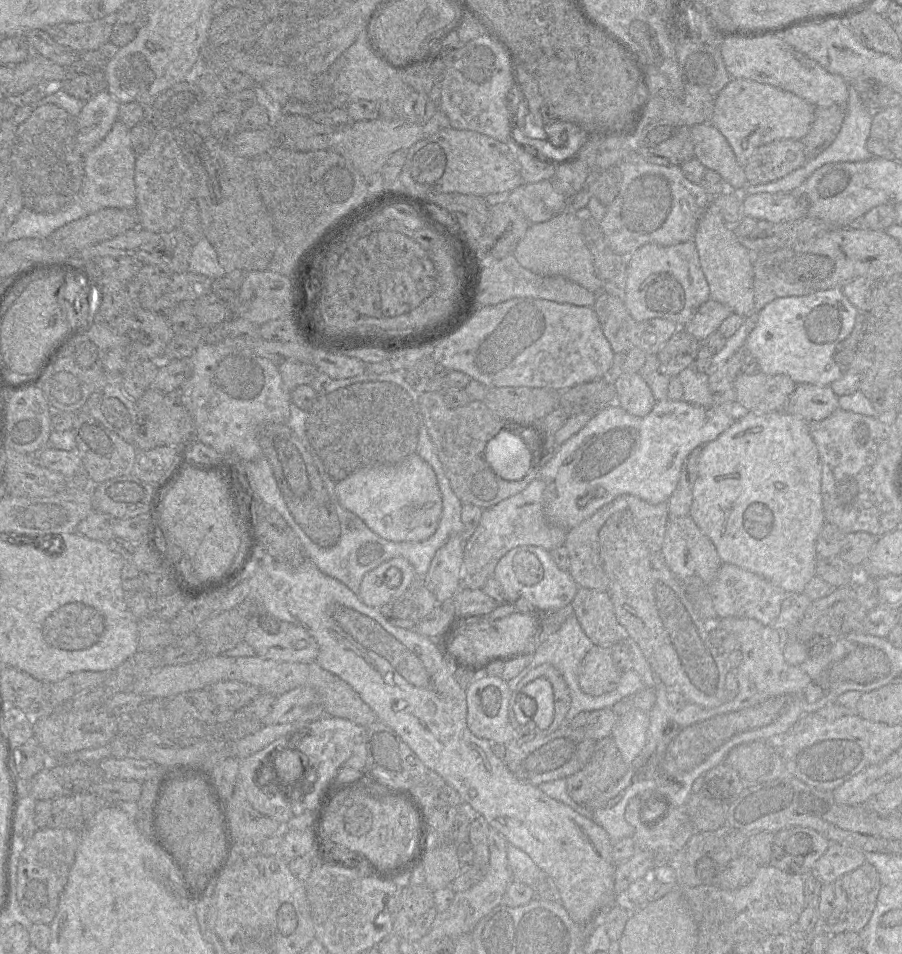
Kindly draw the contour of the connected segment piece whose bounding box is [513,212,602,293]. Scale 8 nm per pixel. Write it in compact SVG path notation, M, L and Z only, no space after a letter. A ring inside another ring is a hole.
M561 212L553 218L530 224L513 255L526 269L543 276L562 276L592 293L600 293L599 280L582 233L583 213Z

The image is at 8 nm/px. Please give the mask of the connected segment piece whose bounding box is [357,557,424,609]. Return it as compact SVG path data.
M395 557L368 571L362 578L358 598L368 607L380 608L410 587L424 586L412 565Z

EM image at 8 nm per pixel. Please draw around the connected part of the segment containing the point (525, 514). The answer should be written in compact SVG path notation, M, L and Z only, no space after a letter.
M537 477L520 493L483 510L473 533L466 534L463 549L461 587L481 589L493 577L498 561L511 549L519 546L537 546L547 551L564 546L568 530L551 523L544 513L545 481Z

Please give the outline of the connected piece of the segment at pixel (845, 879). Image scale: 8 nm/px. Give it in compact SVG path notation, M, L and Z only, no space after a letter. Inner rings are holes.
M864 863L852 872L846 873L834 883L834 908L828 919L822 921L830 935L843 932L859 933L870 920L880 890L880 878L876 868Z

